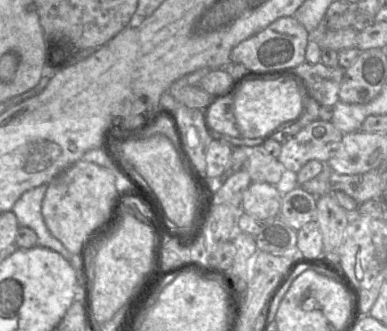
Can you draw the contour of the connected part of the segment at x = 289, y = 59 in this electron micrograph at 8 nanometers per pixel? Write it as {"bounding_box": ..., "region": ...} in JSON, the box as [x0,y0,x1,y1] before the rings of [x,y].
{"bounding_box":[230,17,311,74],"region":[[[282,17],[233,48],[230,61],[243,65],[245,72],[253,74],[296,73],[294,68],[306,62],[305,52],[310,40],[311,35],[295,18]]]}

